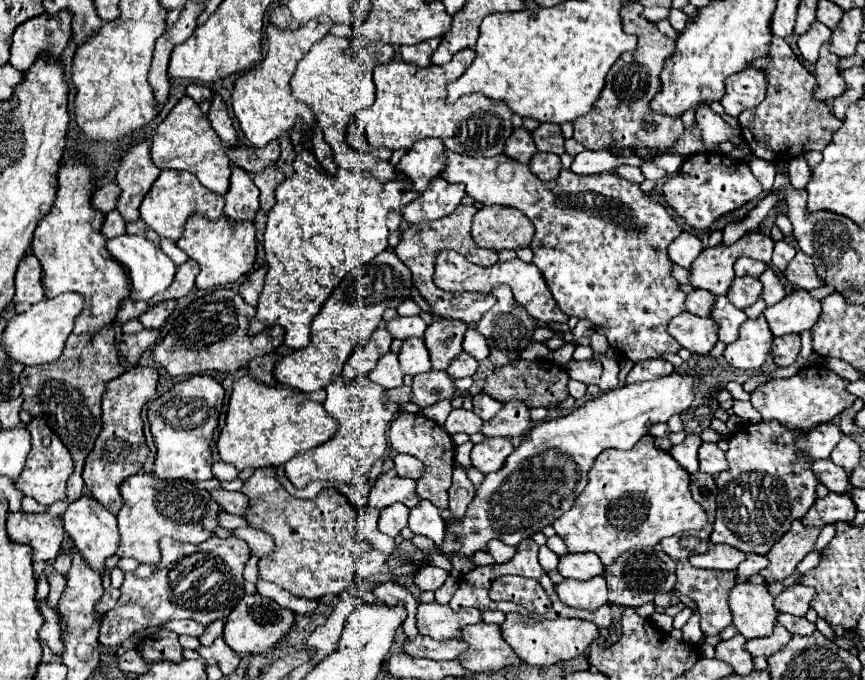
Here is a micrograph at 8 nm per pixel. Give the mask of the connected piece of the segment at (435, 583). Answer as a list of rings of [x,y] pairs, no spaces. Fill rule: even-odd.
[[[426,565],[422,567],[416,577],[414,577],[414,583],[422,589],[422,591],[436,591],[438,587],[442,587],[442,583],[446,581],[448,573],[444,569],[438,569],[434,565]]]

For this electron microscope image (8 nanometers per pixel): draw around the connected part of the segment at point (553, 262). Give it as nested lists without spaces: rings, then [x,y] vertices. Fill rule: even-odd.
[[[448,151],[448,169],[444,171],[444,179],[450,181],[450,183],[462,183],[466,187],[466,195],[470,195],[474,201],[480,201],[482,205],[504,205],[504,207],[512,207],[512,209],[518,209],[522,211],[534,225],[536,233],[534,233],[534,239],[530,243],[530,249],[534,251],[534,259],[532,263],[542,271],[544,279],[546,279],[546,285],[550,289],[550,293],[554,295],[558,307],[568,315],[568,317],[578,317],[578,319],[590,319],[594,325],[596,325],[596,331],[606,335],[610,345],[612,347],[618,347],[630,361],[642,361],[642,359],[654,359],[654,357],[660,357],[660,353],[676,353],[680,349],[680,345],[676,345],[676,341],[672,337],[668,337],[666,333],[666,325],[668,321],[674,317],[674,315],[680,315],[684,311],[684,293],[678,291],[678,281],[670,275],[670,267],[672,267],[672,261],[668,261],[668,245],[682,233],[682,229],[678,227],[678,223],[674,221],[674,217],[668,215],[666,207],[662,207],[658,201],[654,201],[650,195],[646,195],[644,191],[640,191],[640,185],[638,183],[632,183],[620,175],[616,175],[614,171],[608,171],[608,173],[598,173],[598,175],[576,175],[572,171],[566,171],[562,169],[560,177],[556,181],[540,181],[532,175],[532,171],[528,169],[528,165],[520,165],[518,161],[512,161],[512,159],[506,159],[504,155],[496,155],[496,157],[466,157],[466,155],[458,155],[458,153],[452,153]],[[508,163],[508,177],[502,177],[498,175],[498,169],[504,167]]]

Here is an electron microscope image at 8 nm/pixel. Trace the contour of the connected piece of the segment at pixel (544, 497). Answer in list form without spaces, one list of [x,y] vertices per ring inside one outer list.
[[[672,373],[654,381],[616,387],[586,401],[564,417],[532,427],[522,443],[508,455],[502,469],[484,475],[464,517],[456,519],[450,509],[442,511],[446,535],[438,551],[444,557],[472,557],[478,551],[486,551],[490,539],[518,545],[522,539],[552,525],[552,521],[566,513],[574,505],[574,499],[584,491],[588,471],[602,451],[632,449],[652,425],[666,423],[672,415],[684,413],[696,399],[696,385],[696,373]]]

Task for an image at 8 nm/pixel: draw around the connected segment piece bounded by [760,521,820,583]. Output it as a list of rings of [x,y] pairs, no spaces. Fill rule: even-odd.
[[[794,521],[792,527],[786,531],[786,535],[774,543],[774,547],[768,551],[768,567],[760,571],[760,575],[766,579],[766,583],[784,581],[790,577],[796,569],[796,565],[810,553],[814,547],[814,541],[818,537],[820,529],[804,529],[800,521]]]

